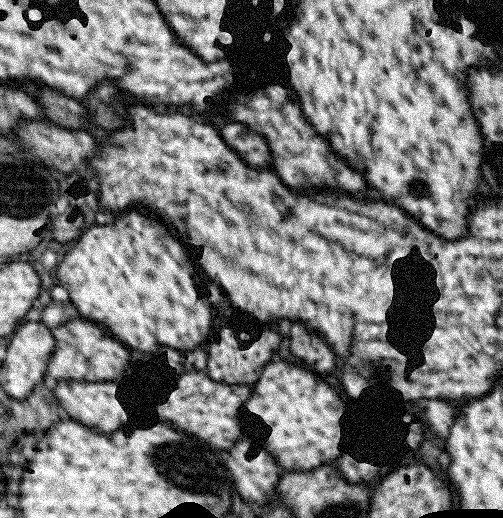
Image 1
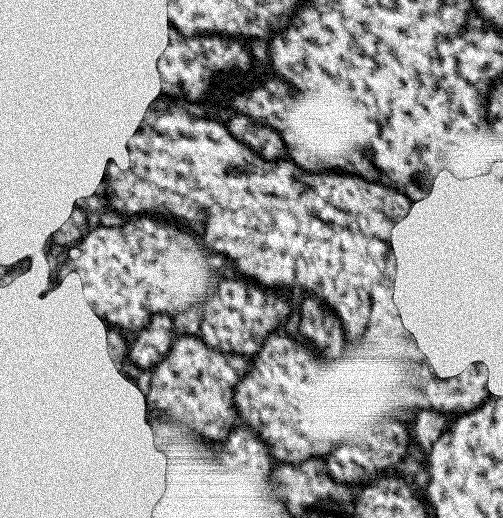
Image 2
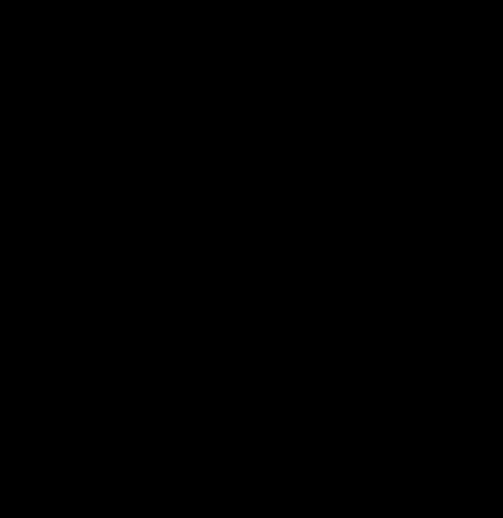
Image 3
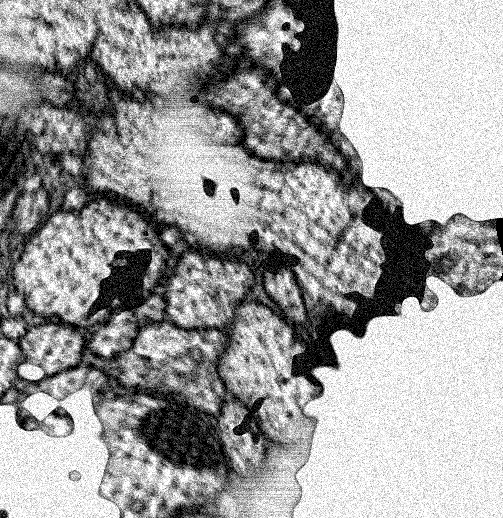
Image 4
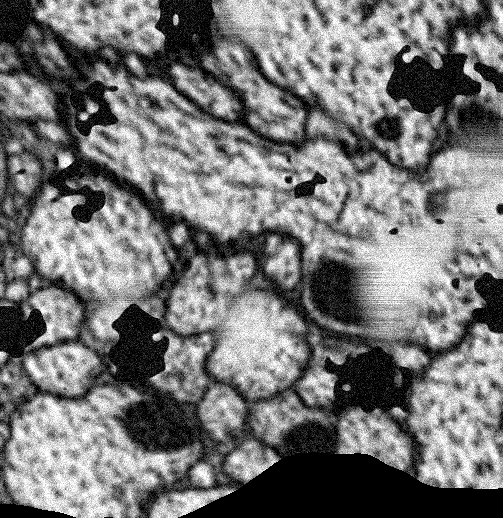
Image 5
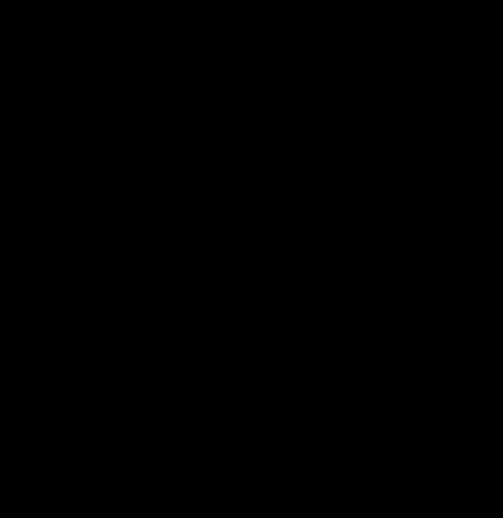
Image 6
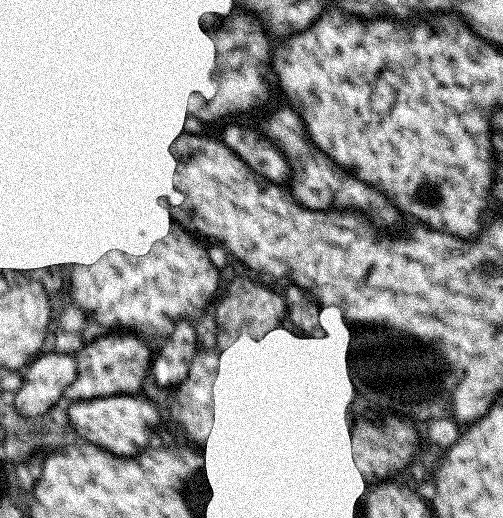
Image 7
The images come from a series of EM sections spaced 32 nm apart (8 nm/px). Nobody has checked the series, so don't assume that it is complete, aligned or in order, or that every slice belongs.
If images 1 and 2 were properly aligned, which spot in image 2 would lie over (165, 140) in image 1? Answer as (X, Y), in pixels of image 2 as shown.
(170, 141)

